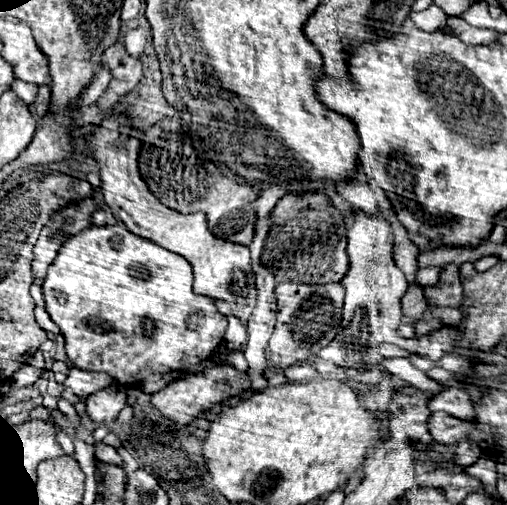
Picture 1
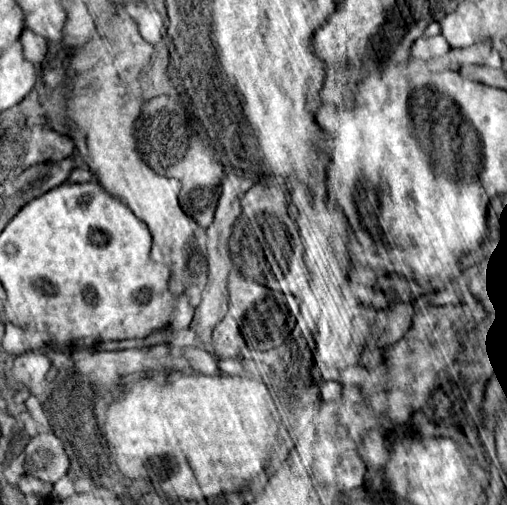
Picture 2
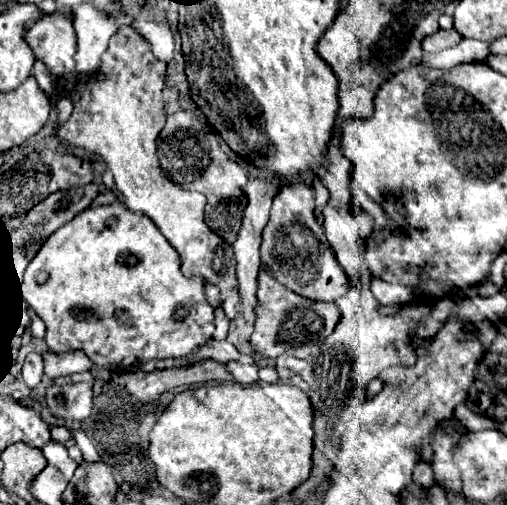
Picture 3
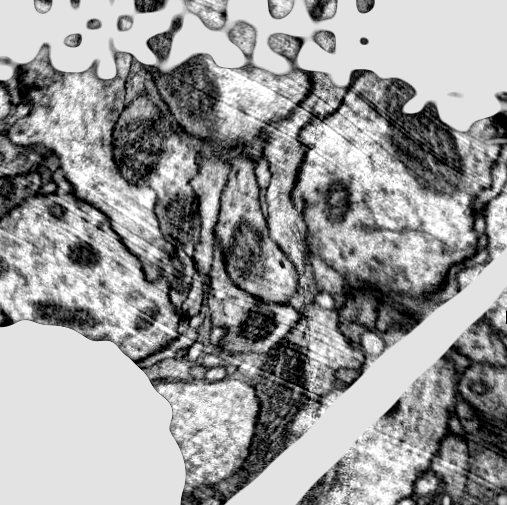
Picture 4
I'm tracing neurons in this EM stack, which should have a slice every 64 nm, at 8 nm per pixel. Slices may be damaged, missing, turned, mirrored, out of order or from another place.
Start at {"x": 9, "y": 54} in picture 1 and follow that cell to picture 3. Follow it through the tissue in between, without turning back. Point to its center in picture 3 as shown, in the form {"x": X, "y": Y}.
{"x": 120, "y": 118}

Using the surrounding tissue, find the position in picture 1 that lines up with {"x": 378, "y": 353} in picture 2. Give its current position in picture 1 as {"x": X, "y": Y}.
{"x": 434, "y": 323}

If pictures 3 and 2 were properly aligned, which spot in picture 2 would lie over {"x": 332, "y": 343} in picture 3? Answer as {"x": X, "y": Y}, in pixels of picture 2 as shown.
{"x": 294, "y": 338}

